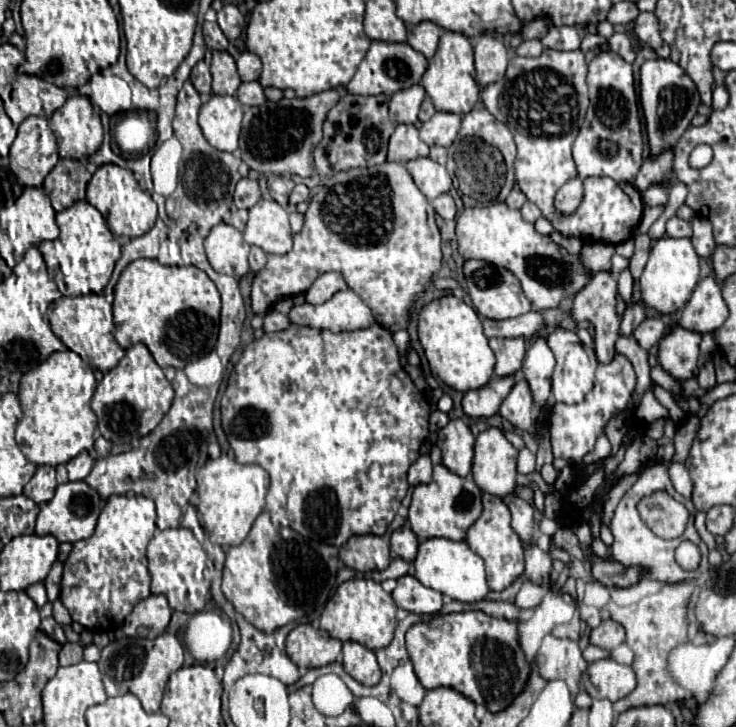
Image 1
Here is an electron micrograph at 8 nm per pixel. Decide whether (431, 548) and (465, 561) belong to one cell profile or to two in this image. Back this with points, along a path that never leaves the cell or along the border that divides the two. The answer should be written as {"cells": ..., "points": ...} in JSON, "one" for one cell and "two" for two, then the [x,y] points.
{"cells":"one","points":[[459,562]]}

